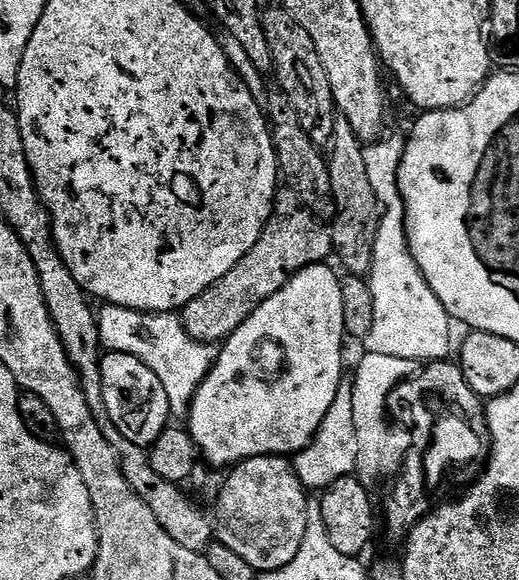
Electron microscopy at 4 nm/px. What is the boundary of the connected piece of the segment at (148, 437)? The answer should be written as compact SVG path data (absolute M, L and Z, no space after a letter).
M107 352L99 361L99 369L105 410L113 426L117 426L117 430L129 438L129 442L150 449L151 443L168 427L172 419L169 398L165 398L165 386L161 386L161 378L157 378L157 374L153 374L145 362L133 358L133 354L120 352Z

